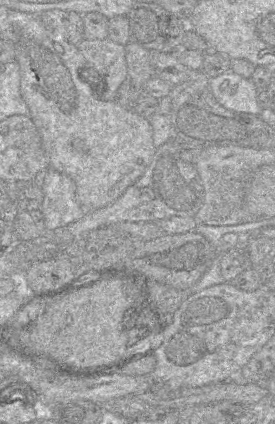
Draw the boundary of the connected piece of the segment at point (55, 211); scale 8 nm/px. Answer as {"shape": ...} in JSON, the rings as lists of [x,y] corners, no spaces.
{"shape":[[[49,167],[42,190],[44,200],[40,210],[48,232],[74,223],[86,214],[76,199],[75,183],[67,175]]]}

